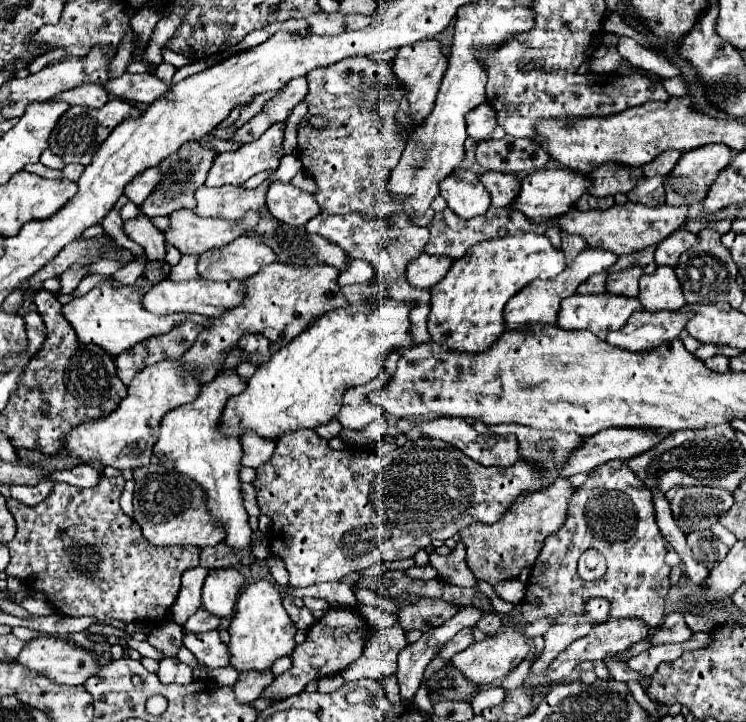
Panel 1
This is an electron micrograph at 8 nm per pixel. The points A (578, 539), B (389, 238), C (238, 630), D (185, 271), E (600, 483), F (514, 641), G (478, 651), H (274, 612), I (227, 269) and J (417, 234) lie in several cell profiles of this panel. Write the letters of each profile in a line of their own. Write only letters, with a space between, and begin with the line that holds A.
A E
B J
C H
D
F G
I

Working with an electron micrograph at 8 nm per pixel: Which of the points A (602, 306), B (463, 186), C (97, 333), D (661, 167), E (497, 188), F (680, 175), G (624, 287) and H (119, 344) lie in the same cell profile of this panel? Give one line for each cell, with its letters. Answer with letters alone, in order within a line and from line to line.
A
B
C H
D
E
F
G

